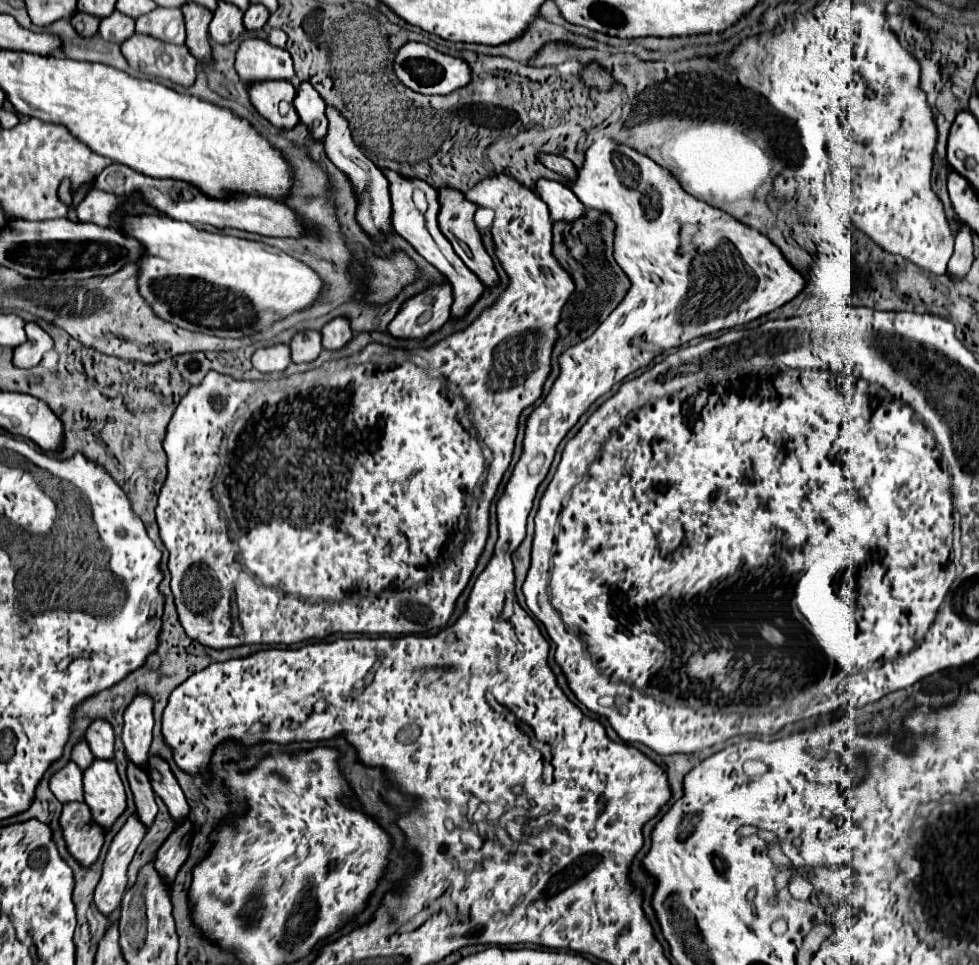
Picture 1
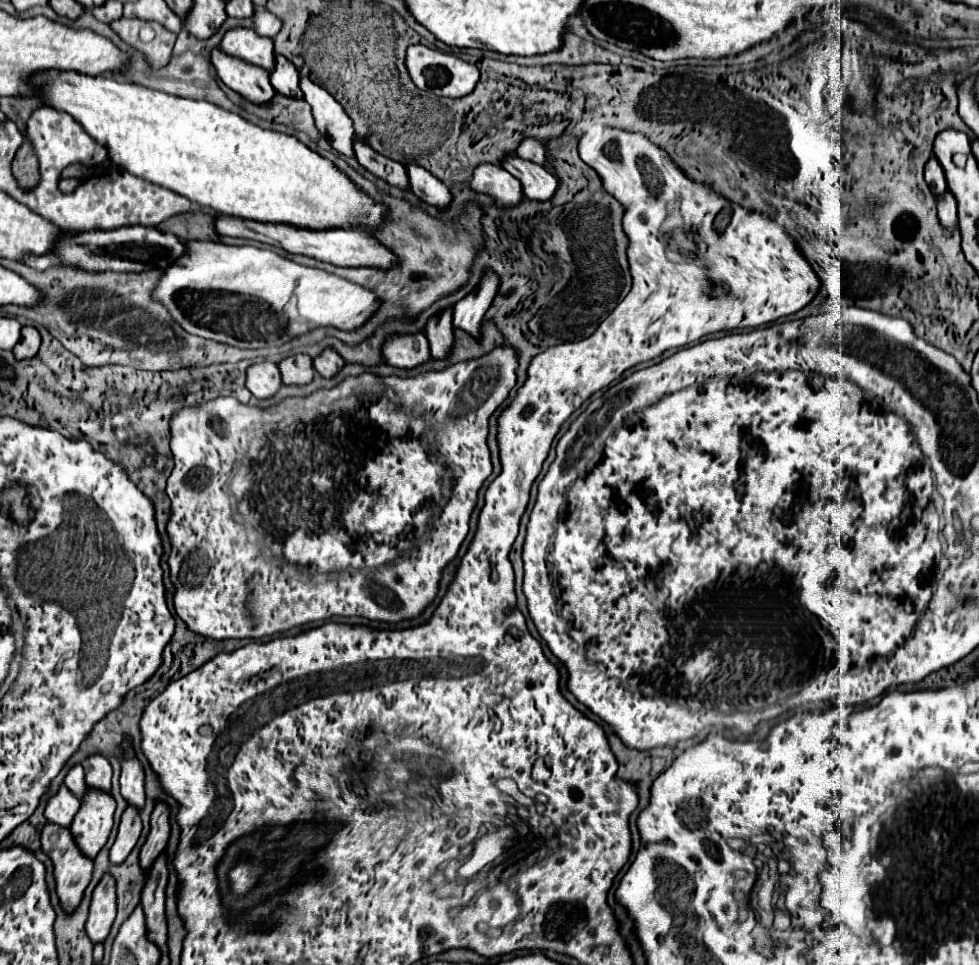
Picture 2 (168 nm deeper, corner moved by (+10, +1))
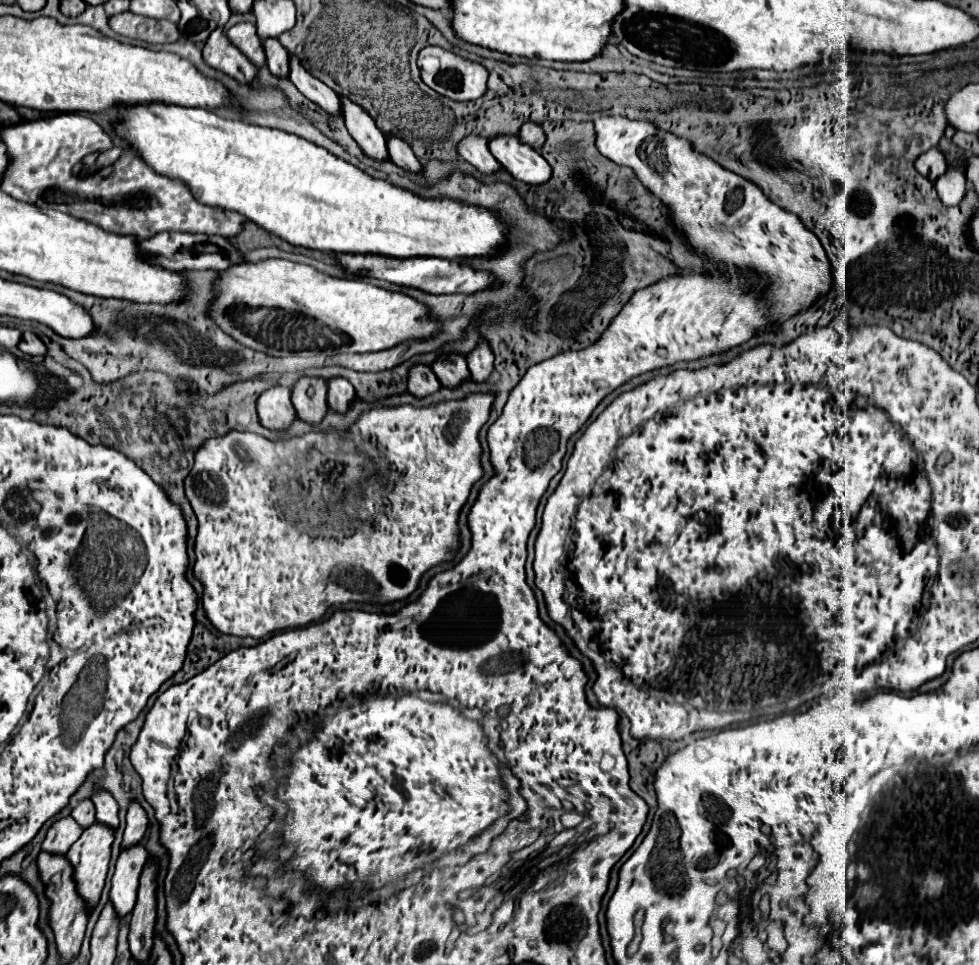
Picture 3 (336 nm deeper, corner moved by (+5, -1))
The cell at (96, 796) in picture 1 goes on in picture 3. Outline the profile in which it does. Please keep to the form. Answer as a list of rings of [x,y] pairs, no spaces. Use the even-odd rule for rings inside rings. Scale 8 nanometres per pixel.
[[[92,824],[92,828],[86,828],[68,850],[68,862],[74,870],[76,892],[84,900],[86,912],[92,912],[98,906],[108,874],[112,836],[114,832],[108,832],[108,828]]]

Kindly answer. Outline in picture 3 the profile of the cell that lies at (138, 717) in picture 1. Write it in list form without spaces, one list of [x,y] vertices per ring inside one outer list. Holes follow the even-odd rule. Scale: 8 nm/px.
[[[132,802],[130,808],[128,808],[128,816],[126,816],[126,830],[124,830],[122,848],[132,848],[132,846],[140,844],[142,838],[144,838],[146,828],[148,828],[146,812],[142,810],[140,804]]]

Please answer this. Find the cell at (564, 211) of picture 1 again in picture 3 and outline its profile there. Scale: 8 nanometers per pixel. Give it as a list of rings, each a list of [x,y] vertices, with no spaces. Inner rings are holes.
[[[494,136],[488,146],[500,166],[520,182],[542,184],[552,174],[548,162],[528,144],[520,142],[520,136]]]

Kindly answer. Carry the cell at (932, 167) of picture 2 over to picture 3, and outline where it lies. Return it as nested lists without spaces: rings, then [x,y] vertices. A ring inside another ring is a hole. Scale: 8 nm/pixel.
[[[930,148],[924,154],[920,154],[914,164],[916,164],[916,170],[932,182],[936,180],[936,176],[944,174],[948,168],[948,162],[944,160],[944,154],[938,148]]]

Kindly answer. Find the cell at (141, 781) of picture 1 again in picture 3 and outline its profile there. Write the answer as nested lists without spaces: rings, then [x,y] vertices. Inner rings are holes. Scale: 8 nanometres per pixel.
[[[138,844],[136,848],[128,848],[128,852],[120,852],[120,858],[116,862],[116,872],[112,878],[112,890],[110,890],[110,902],[118,918],[124,918],[134,910],[138,880],[146,860],[148,854],[142,844]]]

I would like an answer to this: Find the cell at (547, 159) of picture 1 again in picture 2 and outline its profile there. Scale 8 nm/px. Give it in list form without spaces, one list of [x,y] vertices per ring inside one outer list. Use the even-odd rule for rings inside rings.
[[[527,138],[525,142],[521,142],[515,154],[519,158],[529,160],[529,162],[535,162],[539,166],[543,166],[547,162],[547,150],[545,150],[545,146],[539,140],[535,140],[535,138]]]

